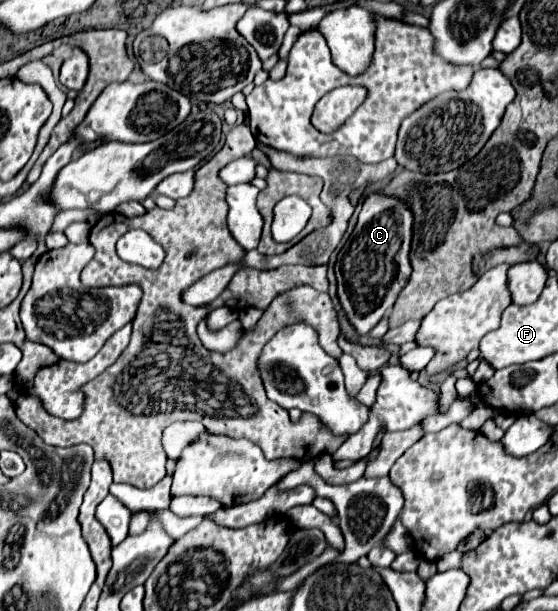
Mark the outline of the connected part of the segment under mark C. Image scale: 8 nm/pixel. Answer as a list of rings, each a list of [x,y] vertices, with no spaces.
[[[380,191],[366,195],[358,223],[346,245],[340,249],[334,267],[340,303],[348,315],[348,321],[360,335],[366,335],[382,319],[386,309],[394,305],[398,293],[408,283],[408,277],[412,273],[408,259],[412,227],[414,215],[406,201],[384,195]]]

